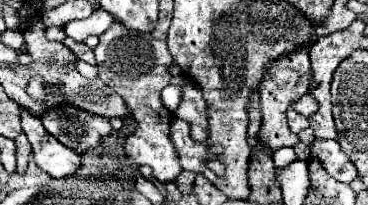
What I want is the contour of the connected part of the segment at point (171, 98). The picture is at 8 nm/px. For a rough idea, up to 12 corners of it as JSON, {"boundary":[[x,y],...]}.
{"boundary":[[175,84],[165,86],[161,92],[163,106],[175,112],[183,88]]}

